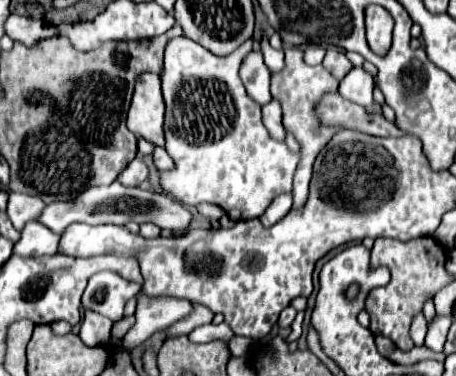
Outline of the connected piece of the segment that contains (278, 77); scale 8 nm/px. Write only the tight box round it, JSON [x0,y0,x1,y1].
[272,48,342,210]

